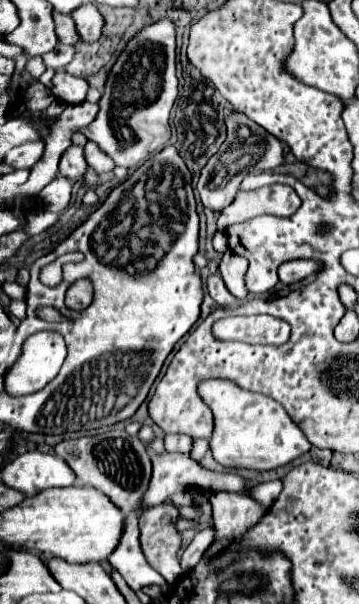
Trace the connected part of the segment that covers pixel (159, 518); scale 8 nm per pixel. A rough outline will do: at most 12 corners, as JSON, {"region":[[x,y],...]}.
{"region":[[168,503],[140,517],[140,547],[146,561],[174,585],[178,509]]}

